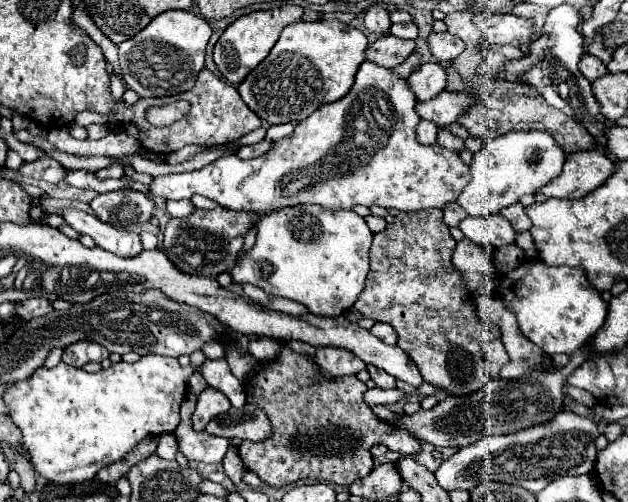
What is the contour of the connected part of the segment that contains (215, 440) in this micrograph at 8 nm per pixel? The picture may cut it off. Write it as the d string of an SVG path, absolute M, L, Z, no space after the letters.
M188 394L180 406L180 424L174 430L178 438L178 448L180 452L192 460L192 462L206 462L206 464L216 464L222 462L230 440L218 438L218 436L208 436L204 432L196 432L192 428L192 412L196 408L197 396Z

